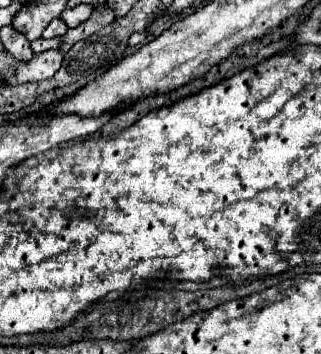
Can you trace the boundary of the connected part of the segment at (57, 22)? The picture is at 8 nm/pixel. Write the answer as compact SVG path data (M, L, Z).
M55 18L43 32L43 38L55 38L55 36L63 36L67 32L67 24L61 18Z

